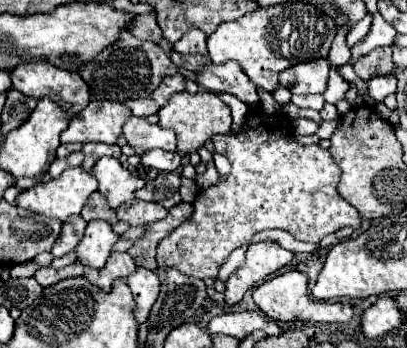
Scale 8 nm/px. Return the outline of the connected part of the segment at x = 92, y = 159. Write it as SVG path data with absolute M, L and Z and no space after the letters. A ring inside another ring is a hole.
M91 143L91 145L83 145L81 153L85 155L85 159L83 159L83 163L81 163L81 169L91 171L93 165L95 165L101 157L105 157L105 155L119 157L119 155L121 155L121 149L119 149L119 145L103 145L103 143L93 145L93 143Z

